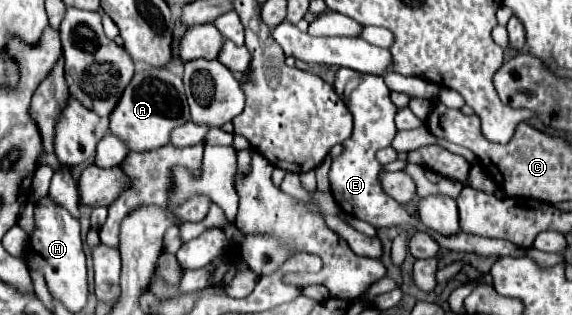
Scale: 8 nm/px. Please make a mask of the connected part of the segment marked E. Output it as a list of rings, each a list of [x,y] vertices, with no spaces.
[[[338,69],[334,79],[334,89],[346,101],[352,117],[354,117],[354,131],[352,137],[346,139],[342,157],[336,157],[330,167],[330,187],[332,195],[338,203],[338,207],[344,213],[350,213],[376,229],[390,227],[390,225],[403,225],[413,219],[406,213],[406,209],[396,203],[392,197],[388,197],[382,189],[380,175],[382,175],[382,163],[376,159],[376,151],[390,147],[392,139],[396,135],[394,115],[396,105],[390,101],[390,91],[380,75],[368,75],[358,73],[352,69]]]

